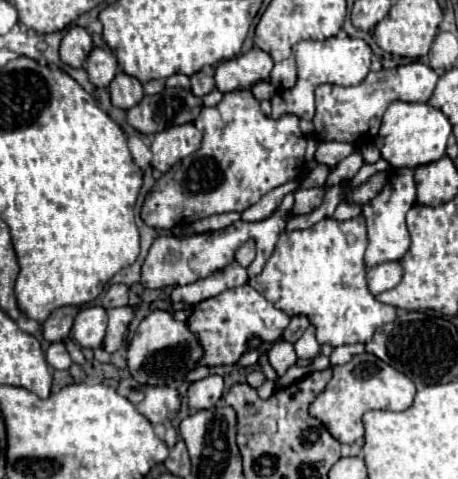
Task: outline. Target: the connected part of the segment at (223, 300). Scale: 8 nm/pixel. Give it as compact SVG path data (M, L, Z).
M243 285L227 289L221 295L205 299L203 303L197 303L187 319L187 325L191 327L195 339L199 339L199 345L203 347L203 359L199 361L199 365L217 367L233 365L247 351L247 339L251 335L261 337L267 345L275 343L277 339L281 339L281 333L289 325L289 321L291 317L287 313L269 303L251 285Z

